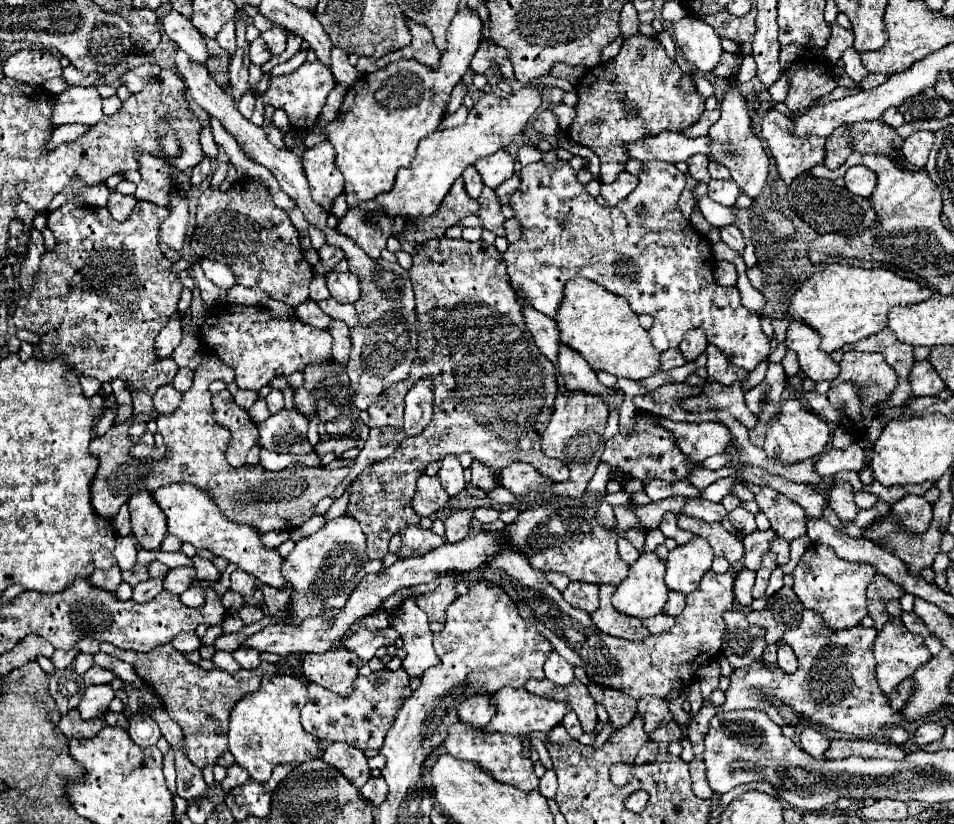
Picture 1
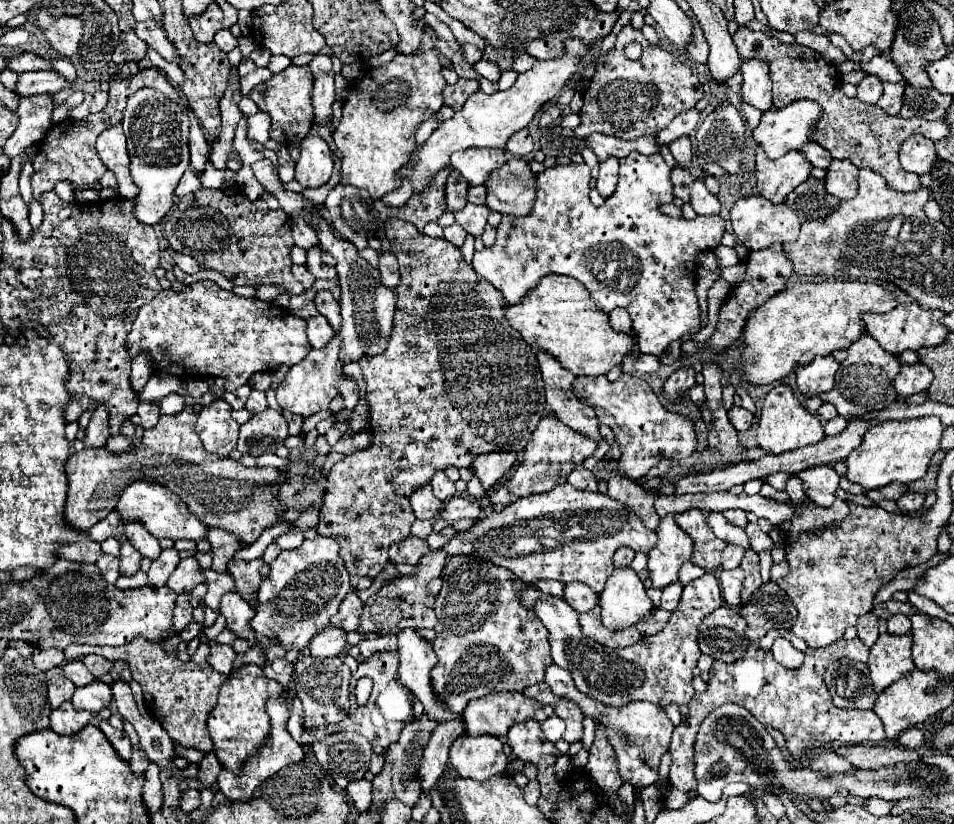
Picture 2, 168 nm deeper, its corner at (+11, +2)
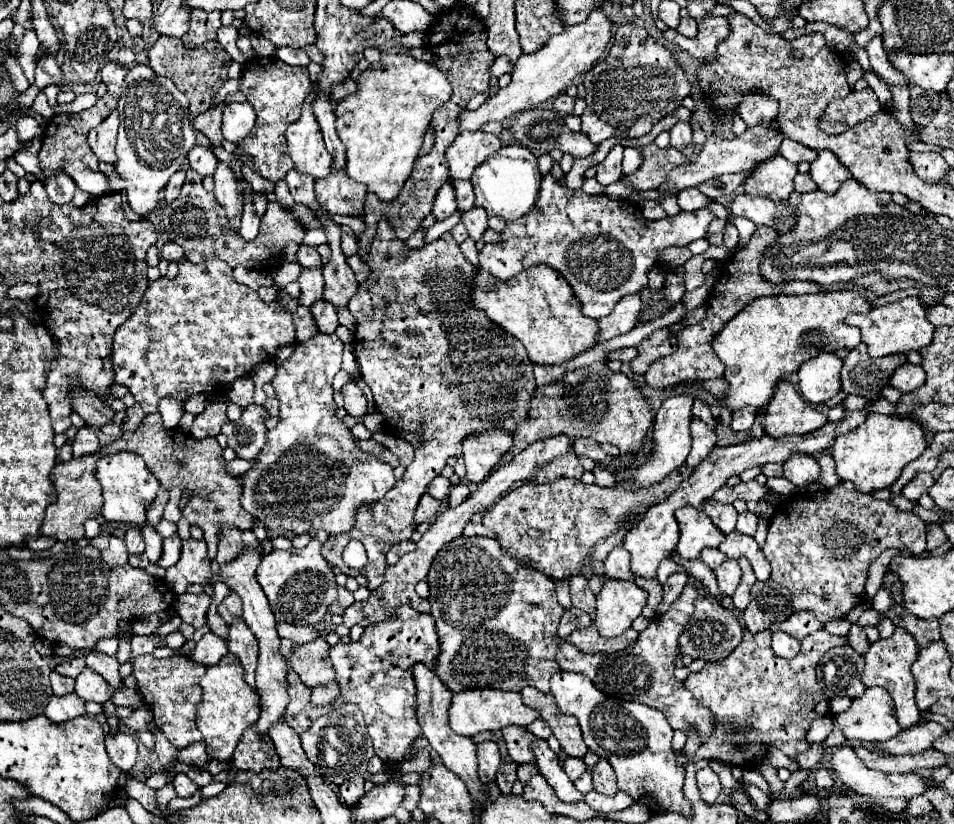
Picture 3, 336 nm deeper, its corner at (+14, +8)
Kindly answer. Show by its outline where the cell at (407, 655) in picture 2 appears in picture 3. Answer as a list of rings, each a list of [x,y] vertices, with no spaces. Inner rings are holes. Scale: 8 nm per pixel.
[[[416,662],[416,668],[412,668],[414,674],[414,682],[416,682],[416,700],[418,700],[418,724],[422,726],[424,736],[428,738],[430,746],[440,754],[444,766],[448,770],[452,770],[456,776],[460,776],[466,786],[470,796],[476,802],[484,802],[486,800],[486,786],[480,782],[478,772],[476,772],[476,744],[472,738],[466,736],[458,736],[450,724],[448,724],[448,708],[450,708],[450,700],[452,700],[452,692],[442,684],[442,680],[422,662]]]

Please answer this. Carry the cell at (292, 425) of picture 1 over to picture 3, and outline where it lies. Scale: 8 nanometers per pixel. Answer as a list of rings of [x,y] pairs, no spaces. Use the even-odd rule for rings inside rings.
[[[246,406],[240,420],[228,422],[222,428],[222,432],[228,436],[228,446],[244,460],[256,458],[260,454],[260,448],[264,448],[264,442],[268,440],[268,428],[264,424],[268,418],[270,414],[264,406]]]

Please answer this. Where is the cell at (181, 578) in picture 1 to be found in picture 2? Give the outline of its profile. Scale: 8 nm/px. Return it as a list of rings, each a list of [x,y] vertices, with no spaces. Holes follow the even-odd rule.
[[[185,558],[169,576],[167,586],[175,590],[175,594],[185,594],[185,592],[189,594],[197,584],[203,584],[203,582],[205,582],[205,576],[199,562],[195,558]]]

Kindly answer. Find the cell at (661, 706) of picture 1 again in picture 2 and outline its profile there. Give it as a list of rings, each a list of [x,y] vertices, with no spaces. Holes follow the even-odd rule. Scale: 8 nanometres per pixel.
[[[551,664],[547,668],[545,682],[551,686],[555,696],[561,696],[561,698],[567,698],[567,700],[575,702],[581,708],[583,716],[593,718],[595,724],[601,724],[605,728],[605,738],[615,748],[617,770],[619,770],[619,776],[623,778],[623,782],[633,784],[635,790],[647,788],[651,784],[659,784],[663,796],[667,796],[671,784],[669,784],[669,780],[663,780],[659,776],[659,762],[661,762],[661,756],[671,746],[673,724],[671,724],[671,720],[667,718],[667,714],[665,714],[665,710],[661,706],[655,706],[655,704],[649,704],[649,702],[631,702],[631,704],[625,704],[621,708],[605,706],[605,704],[589,698],[587,694],[579,692],[575,688],[575,684],[573,684],[571,674],[567,674],[567,670],[563,670],[563,668],[555,666],[555,664]]]

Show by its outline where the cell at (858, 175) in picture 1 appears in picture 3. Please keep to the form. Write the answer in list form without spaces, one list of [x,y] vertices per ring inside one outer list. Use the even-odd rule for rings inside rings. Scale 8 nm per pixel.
[[[828,150],[818,152],[818,158],[810,164],[810,176],[826,194],[834,194],[842,182],[852,178],[848,168],[844,168],[844,164],[840,164],[840,160]]]

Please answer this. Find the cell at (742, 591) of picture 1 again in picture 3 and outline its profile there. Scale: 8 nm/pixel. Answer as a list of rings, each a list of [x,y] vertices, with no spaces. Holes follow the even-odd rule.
[[[726,560],[724,564],[720,564],[716,568],[716,580],[718,580],[718,588],[722,596],[732,596],[732,592],[738,588],[740,584],[740,566],[738,560]]]

